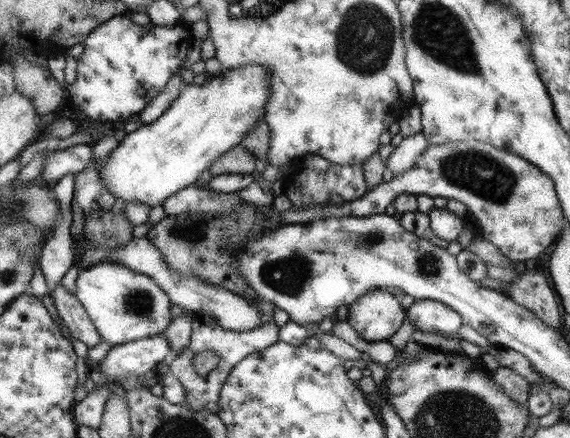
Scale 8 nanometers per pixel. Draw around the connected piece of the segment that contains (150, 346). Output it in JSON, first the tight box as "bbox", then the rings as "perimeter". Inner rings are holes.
{"bbox":[94,333,171,384],"perimeter":[[[163,333],[125,344],[112,345],[94,368],[97,380],[116,384],[123,375],[144,375],[171,357],[171,347]]]}

